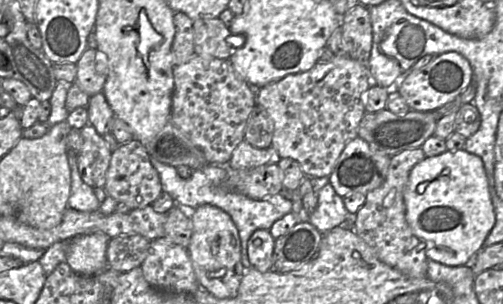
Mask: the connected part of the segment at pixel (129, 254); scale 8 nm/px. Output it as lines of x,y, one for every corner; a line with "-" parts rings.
121,234
108,241
108,266
118,272
127,272
145,260
150,241
141,234

